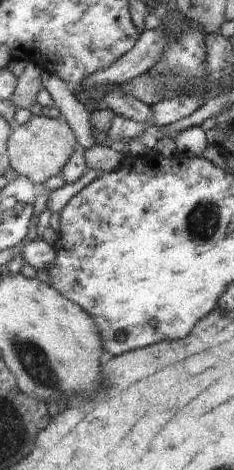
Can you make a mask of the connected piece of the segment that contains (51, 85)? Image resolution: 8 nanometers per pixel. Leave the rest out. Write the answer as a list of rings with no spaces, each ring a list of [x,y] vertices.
[[[44,72],[41,75],[42,88],[48,91],[55,106],[64,120],[74,129],[78,139],[79,149],[84,150],[95,144],[89,124],[89,112],[86,107],[67,89],[67,84],[53,72]]]

